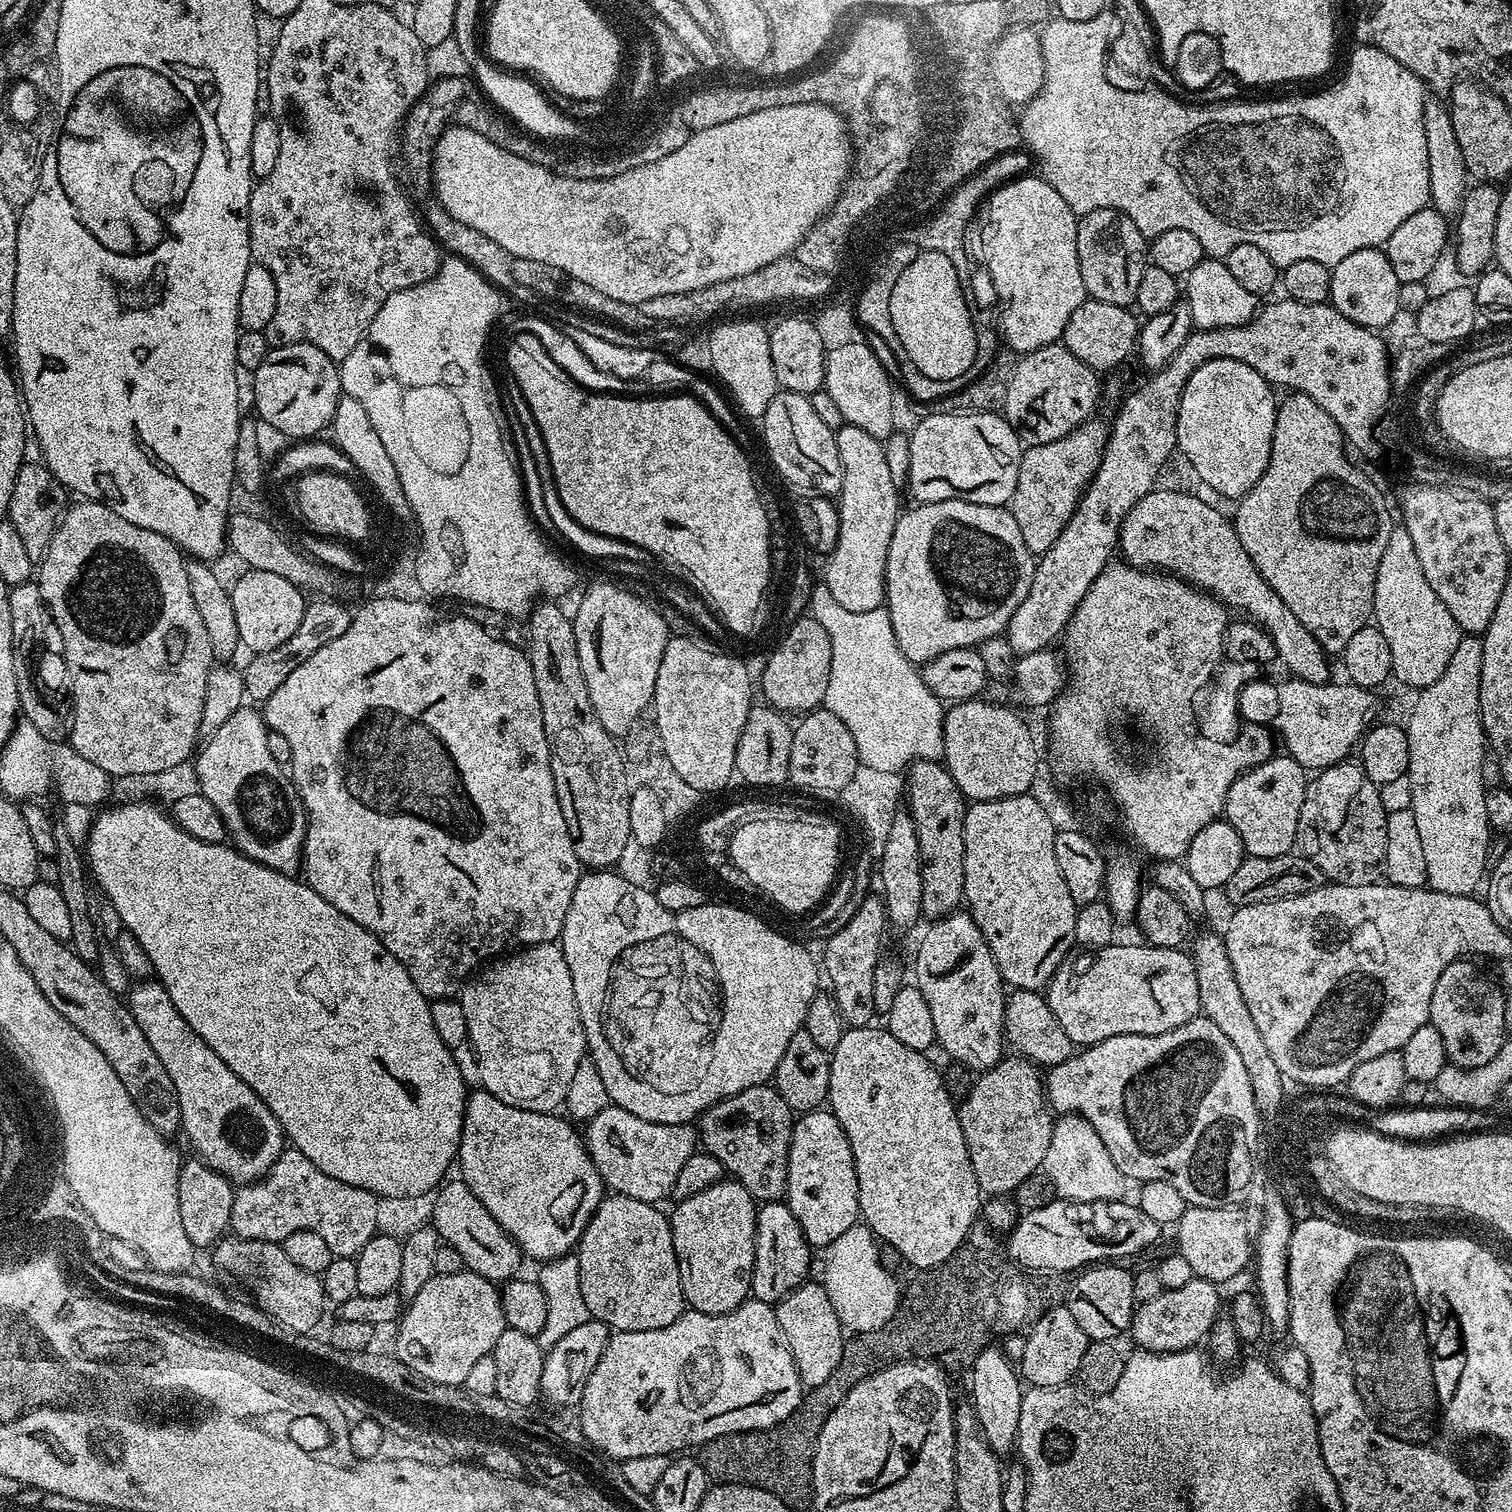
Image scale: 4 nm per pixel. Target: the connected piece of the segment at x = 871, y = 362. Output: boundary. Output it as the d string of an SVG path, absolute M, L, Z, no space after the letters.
M852 342L826 352L826 374L823 391L834 398L844 423L862 426L866 434L885 440L890 433L897 431L896 400L892 397L892 380L884 369L884 364L872 353L868 342Z

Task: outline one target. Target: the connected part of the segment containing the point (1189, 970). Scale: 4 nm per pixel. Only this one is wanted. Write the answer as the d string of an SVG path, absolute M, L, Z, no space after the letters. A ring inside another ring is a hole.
M1113 942L1099 949L1085 972L1076 972L1075 959L1060 963L1046 989L1046 999L1073 1045L1091 1046L1106 1038L1138 1034L1157 1036L1186 1026L1201 1015L1198 974L1187 951L1153 948L1147 942Z

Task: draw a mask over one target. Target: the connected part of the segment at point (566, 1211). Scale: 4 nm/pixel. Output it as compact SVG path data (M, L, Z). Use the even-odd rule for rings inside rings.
M469 1091L464 1102L464 1125L460 1131L460 1150L458 1153L459 1179L463 1180L466 1186L470 1186L474 1198L478 1198L478 1202L482 1202L482 1206L486 1206L486 1210L490 1212L490 1218L494 1218L498 1222L498 1226L502 1226L502 1230L506 1230L506 1234L510 1234L510 1238L520 1247L521 1253L527 1259L529 1256L532 1260L547 1262L557 1260L559 1256L569 1255L579 1245L584 1227L590 1222L590 1218L598 1210L601 1200L606 1195L604 1179L598 1174L598 1170L590 1158L583 1135L577 1129L575 1132L571 1128L573 1125L563 1115L560 1117L560 1114L551 1112L531 1112L530 1110L516 1109L514 1106L503 1104L498 1097L488 1091L477 1091Z

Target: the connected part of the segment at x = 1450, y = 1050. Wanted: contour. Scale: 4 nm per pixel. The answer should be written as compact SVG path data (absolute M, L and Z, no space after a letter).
M1471 959L1456 960L1434 985L1434 998L1430 998L1431 1024L1442 1034L1442 1046L1446 1046L1448 1063L1459 1068L1477 1068L1490 1062L1506 1039L1506 1006L1504 992L1488 976L1475 968Z

